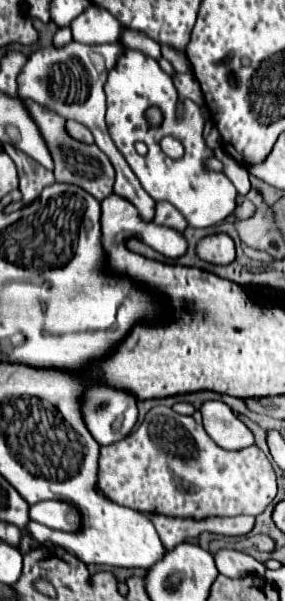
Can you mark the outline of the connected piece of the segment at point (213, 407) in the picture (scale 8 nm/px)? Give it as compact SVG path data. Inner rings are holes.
M207 400L199 408L205 432L225 450L241 450L253 442L249 428L221 400Z

